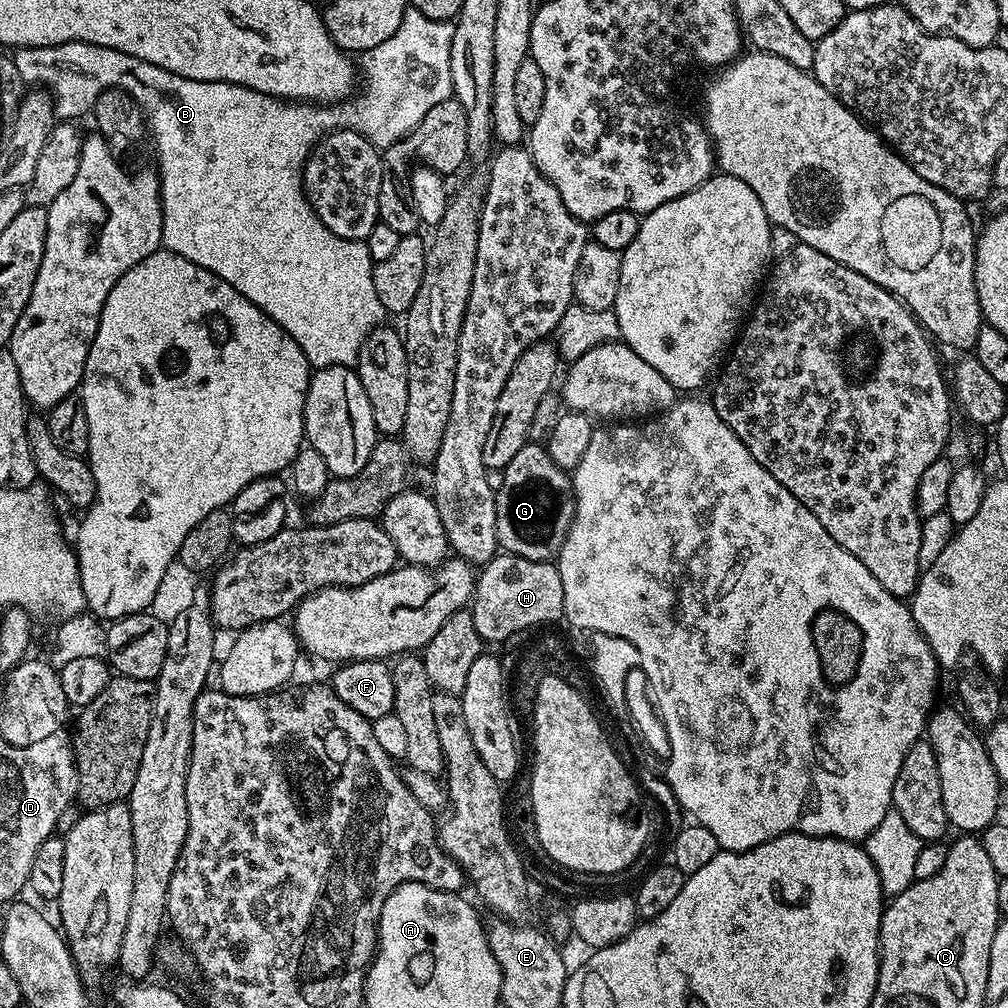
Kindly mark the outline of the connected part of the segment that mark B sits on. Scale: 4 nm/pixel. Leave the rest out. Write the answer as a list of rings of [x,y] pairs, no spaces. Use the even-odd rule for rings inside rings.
[[[386,38],[386,40],[388,48],[384,48],[384,42],[378,42],[378,46],[374,46],[368,52],[363,53],[364,76],[368,79],[368,89],[361,96],[353,95],[351,98],[345,99],[343,102],[333,103],[331,106],[325,106],[320,102],[293,102],[288,98],[267,96],[258,90],[247,88],[241,84],[227,84],[224,80],[222,82],[187,80],[153,64],[150,64],[148,81],[140,88],[138,100],[146,109],[146,120],[150,125],[151,134],[153,132],[156,135],[156,152],[160,155],[158,172],[162,177],[162,195],[164,197],[163,247],[169,252],[190,258],[195,264],[210,270],[226,282],[230,282],[230,286],[234,286],[234,290],[238,290],[238,294],[242,294],[246,298],[250,298],[250,302],[260,305],[261,310],[267,316],[274,318],[298,342],[298,346],[306,354],[309,365],[316,370],[322,368],[351,369],[359,360],[362,346],[369,336],[385,323],[386,313],[382,302],[378,302],[378,290],[374,290],[374,278],[372,277],[374,261],[367,243],[362,240],[338,238],[334,235],[322,222],[322,218],[316,212],[307,191],[302,190],[304,170],[308,167],[308,162],[313,159],[315,153],[312,151],[315,148],[317,151],[321,141],[337,130],[356,132],[375,144],[377,149],[389,148],[390,145],[400,143],[405,136],[411,134],[422,122],[422,118],[426,118],[426,113],[433,106],[438,106],[436,100],[432,100],[432,92],[428,92],[428,88],[416,88],[416,84],[412,84],[412,80],[404,80],[404,76],[392,76],[392,56],[400,56],[400,52],[408,52],[408,68],[412,68],[412,56],[416,56],[416,52],[412,52],[412,48],[400,48],[400,44],[396,44],[396,40],[390,38]],[[388,76],[392,76],[392,80],[396,80],[396,88],[392,88],[392,84],[388,84]],[[323,316],[340,316],[340,324],[315,324],[312,321],[320,320]]]

